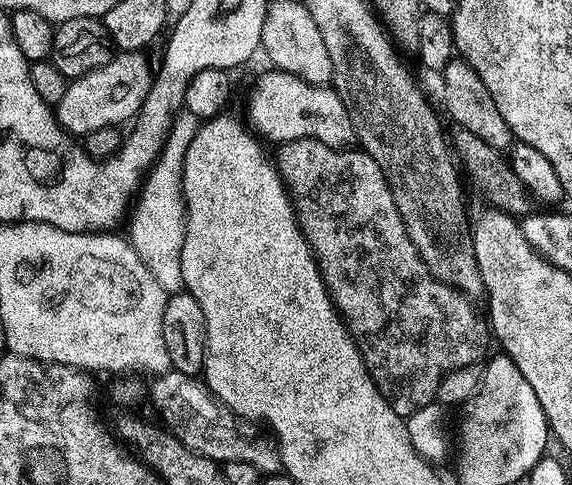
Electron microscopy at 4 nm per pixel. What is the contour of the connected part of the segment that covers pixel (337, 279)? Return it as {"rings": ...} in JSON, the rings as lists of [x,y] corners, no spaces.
{"rings":[[[292,140],[286,144],[280,145],[276,149],[277,158],[275,157],[275,169],[280,177],[281,184],[284,185],[285,192],[288,193],[289,200],[293,203],[293,211],[297,213],[297,223],[301,227],[301,233],[309,243],[309,249],[313,252],[314,259],[317,260],[317,269],[321,272],[321,278],[325,283],[325,289],[329,292],[330,299],[333,300],[333,306],[337,309],[337,315],[344,321],[346,328],[349,329],[349,335],[357,341],[357,349],[361,352],[363,362],[375,382],[375,386],[383,394],[385,401],[399,414],[402,418],[408,418],[415,414],[423,406],[434,403],[439,382],[443,382],[446,372],[459,370],[468,364],[478,363],[488,346],[491,344],[491,332],[487,327],[486,321],[481,320],[473,313],[473,308],[468,304],[466,297],[452,288],[449,284],[444,284],[437,280],[429,273],[423,258],[415,250],[415,246],[409,240],[407,230],[403,226],[403,218],[395,206],[395,198],[383,178],[383,170],[368,154],[358,150],[353,146],[344,148],[332,148],[318,140]]]}

